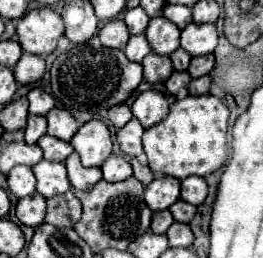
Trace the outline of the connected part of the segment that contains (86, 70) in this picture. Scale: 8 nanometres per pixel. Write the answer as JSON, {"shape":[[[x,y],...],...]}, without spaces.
{"shape":[[[132,35],[124,53],[120,49],[110,49],[110,47],[98,47],[94,49],[92,45],[80,45],[80,47],[74,47],[66,53],[62,53],[54,63],[52,63],[52,69],[50,69],[50,85],[52,85],[52,93],[54,97],[66,107],[66,109],[78,109],[78,111],[90,111],[90,113],[104,113],[106,109],[110,109],[112,105],[118,105],[118,103],[124,103],[128,101],[134,91],[138,89],[140,81],[142,81],[142,65],[140,61],[150,53],[150,43],[146,39],[146,35]]]}

